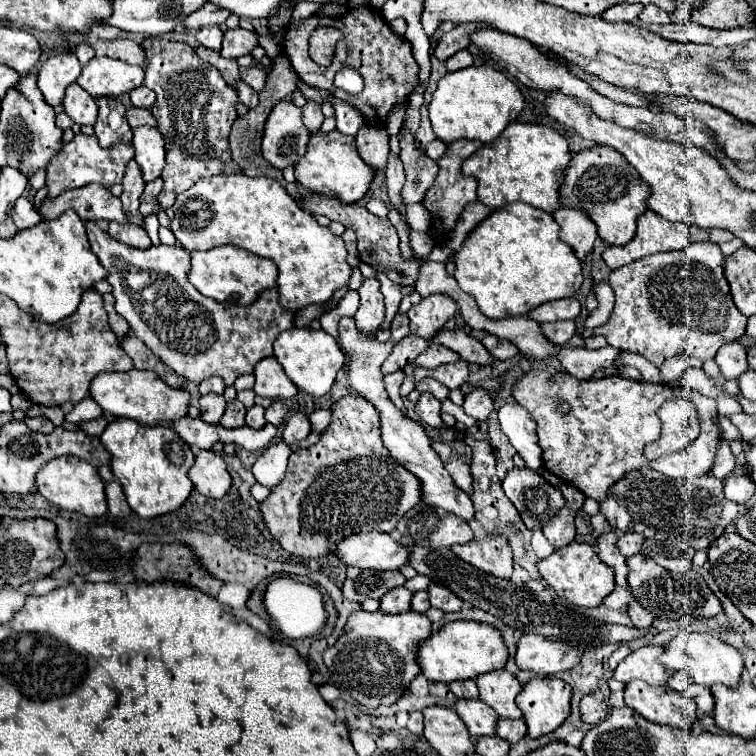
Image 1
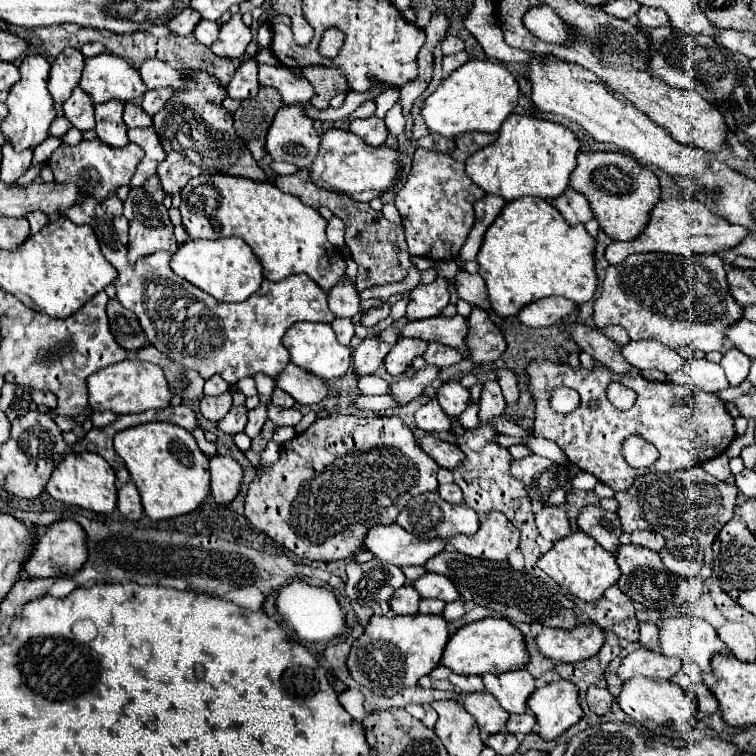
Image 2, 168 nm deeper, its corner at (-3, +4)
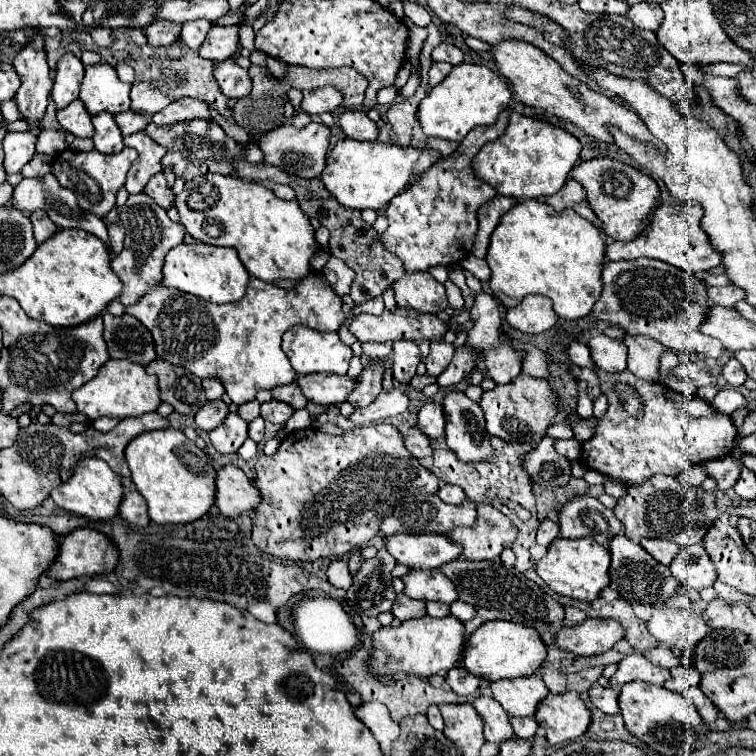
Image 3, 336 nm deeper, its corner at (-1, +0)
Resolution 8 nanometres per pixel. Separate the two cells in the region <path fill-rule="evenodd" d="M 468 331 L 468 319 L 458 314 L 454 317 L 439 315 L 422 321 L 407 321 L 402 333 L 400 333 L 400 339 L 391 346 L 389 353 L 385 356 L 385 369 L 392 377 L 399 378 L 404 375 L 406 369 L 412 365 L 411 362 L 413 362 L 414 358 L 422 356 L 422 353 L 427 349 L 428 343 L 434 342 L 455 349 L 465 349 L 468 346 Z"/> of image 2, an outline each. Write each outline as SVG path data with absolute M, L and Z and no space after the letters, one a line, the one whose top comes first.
M439 315L422 321L407 321L400 336L416 337L427 343L440 343L462 350L468 346L468 331L468 319L465 317Z
M400 336L385 356L384 365L387 373L396 378L404 375L406 369L412 365L414 358L422 356L427 346L427 341L423 339Z

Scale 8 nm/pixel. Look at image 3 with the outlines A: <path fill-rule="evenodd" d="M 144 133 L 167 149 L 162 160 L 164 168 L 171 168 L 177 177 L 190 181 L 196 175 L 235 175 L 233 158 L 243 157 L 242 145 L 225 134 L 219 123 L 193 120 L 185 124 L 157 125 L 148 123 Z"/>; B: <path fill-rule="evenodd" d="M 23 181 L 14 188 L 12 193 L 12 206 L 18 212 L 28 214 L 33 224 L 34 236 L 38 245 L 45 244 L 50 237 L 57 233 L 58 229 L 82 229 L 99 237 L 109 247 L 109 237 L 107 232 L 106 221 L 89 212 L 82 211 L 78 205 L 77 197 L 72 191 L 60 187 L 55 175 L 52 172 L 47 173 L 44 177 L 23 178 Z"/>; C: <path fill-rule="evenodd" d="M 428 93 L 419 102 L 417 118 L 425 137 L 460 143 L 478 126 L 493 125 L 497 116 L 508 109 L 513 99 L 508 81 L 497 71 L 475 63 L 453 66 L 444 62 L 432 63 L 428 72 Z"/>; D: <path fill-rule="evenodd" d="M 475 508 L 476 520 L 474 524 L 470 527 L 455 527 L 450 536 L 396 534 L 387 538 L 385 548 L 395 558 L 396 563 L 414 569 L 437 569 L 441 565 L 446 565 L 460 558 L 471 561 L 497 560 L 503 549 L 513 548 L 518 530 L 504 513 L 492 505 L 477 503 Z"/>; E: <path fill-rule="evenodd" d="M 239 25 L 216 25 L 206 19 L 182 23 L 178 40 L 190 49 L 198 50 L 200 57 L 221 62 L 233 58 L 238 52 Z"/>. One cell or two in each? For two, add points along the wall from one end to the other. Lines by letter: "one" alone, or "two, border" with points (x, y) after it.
A: one
B: two, border (28, 214), (40, 208), (59, 228)
C: two, border (454, 66), (438, 83), (429, 89)
D: two, border (449, 537), (461, 546), (462, 557)
E: two, border (212, 24), (204, 37), (198, 49)

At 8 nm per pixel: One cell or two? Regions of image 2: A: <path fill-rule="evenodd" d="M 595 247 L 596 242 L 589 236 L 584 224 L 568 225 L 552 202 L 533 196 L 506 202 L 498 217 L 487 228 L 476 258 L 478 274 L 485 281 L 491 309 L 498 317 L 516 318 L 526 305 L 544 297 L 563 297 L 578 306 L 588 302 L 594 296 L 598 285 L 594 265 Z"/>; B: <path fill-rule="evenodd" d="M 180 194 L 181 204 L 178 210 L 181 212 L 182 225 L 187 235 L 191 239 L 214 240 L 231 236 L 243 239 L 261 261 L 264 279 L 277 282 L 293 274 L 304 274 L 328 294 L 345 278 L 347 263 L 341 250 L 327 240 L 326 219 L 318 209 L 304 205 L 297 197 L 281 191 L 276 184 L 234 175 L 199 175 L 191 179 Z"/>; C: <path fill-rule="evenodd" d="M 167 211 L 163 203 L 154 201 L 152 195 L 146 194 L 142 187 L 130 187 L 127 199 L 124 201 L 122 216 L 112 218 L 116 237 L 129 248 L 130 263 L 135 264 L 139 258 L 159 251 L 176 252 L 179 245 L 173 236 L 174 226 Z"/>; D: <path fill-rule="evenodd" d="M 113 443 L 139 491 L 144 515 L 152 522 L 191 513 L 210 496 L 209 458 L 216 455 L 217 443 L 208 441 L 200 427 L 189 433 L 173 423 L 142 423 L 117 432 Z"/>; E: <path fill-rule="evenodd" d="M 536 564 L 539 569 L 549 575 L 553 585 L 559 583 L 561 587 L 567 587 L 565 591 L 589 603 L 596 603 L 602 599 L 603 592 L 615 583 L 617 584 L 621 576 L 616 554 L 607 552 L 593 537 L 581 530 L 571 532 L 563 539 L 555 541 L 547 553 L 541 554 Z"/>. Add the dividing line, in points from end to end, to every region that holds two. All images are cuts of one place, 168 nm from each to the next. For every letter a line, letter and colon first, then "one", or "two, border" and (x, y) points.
A: one
B: one
C: two, border (122, 216), (125, 217), (128, 225), (127, 244)
D: two, border (192, 433), (198, 447), (208, 458)
E: one

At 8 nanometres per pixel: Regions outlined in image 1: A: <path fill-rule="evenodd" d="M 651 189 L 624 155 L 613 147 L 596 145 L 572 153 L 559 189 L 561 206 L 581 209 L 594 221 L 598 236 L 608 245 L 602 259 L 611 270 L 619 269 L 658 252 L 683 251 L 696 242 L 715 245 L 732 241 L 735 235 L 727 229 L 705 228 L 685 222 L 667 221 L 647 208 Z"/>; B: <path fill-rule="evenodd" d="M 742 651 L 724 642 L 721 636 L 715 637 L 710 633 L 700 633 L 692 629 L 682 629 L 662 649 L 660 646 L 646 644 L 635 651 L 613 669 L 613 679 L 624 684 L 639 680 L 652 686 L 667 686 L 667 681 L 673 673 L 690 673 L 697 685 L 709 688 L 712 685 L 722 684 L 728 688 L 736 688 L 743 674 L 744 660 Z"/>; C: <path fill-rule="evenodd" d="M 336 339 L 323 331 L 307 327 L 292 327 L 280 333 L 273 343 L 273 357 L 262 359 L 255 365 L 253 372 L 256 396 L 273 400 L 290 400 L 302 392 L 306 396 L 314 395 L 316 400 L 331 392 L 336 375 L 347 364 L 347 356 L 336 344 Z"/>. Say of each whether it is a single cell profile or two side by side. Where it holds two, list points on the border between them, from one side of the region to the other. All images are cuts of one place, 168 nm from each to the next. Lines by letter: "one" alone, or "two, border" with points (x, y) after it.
A: two, border (646, 207), (637, 218), (634, 236), (622, 245), (608, 246)
B: two, border (664, 649), (658, 659), (674, 672)
C: two, border (273, 356), (291, 382), (300, 391)

